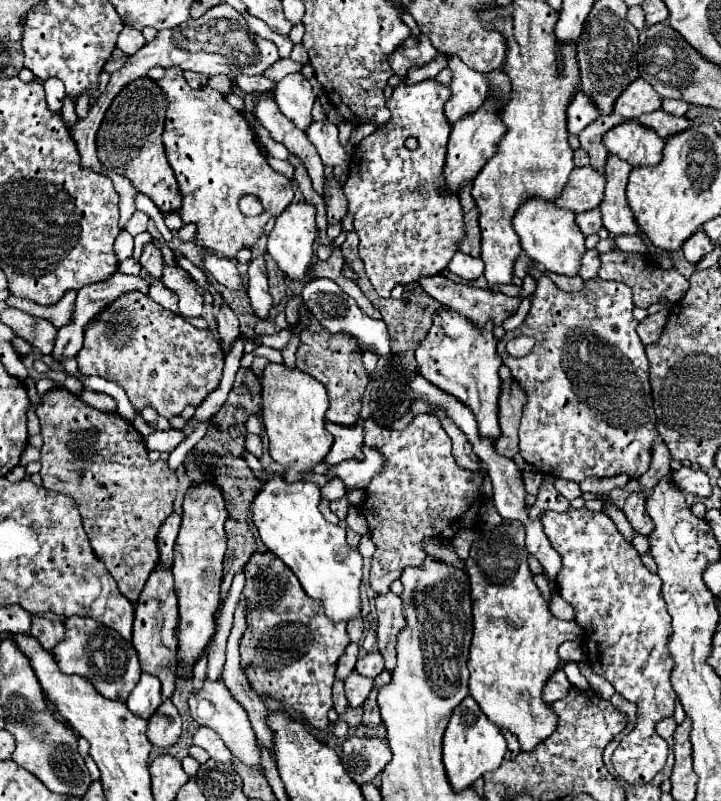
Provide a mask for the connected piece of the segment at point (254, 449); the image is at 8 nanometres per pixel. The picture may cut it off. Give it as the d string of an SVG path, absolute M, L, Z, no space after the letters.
M245 434L245 448L259 458L261 456L261 438L257 434Z

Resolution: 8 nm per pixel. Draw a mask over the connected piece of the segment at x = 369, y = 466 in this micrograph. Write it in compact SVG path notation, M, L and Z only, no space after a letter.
M363 448L363 454L365 454L365 460L359 462L359 460L347 460L347 462L341 462L333 468L329 468L329 472L325 474L325 480L333 480L333 478L339 478L343 484L345 484L345 490L365 490L367 484L371 482L371 478L383 468L383 456L377 452L377 450L371 450L371 448Z

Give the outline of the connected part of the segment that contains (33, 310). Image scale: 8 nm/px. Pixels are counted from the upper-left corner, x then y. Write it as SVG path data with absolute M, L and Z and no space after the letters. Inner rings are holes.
M67 292L57 304L53 306L39 306L39 304L33 304L33 302L27 302L27 300L21 300L21 298L15 298L15 296L9 296L7 300L7 306L13 306L13 308L19 308L27 314L33 314L33 316L41 316L45 320L49 320L57 330L67 326L71 320L73 320L73 304L75 304L75 292Z

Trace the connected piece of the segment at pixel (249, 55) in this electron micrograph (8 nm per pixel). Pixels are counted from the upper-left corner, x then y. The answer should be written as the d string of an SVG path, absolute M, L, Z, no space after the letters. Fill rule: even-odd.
M221 2L221 4L213 6L213 8L209 8L201 18L185 22L185 26L177 26L173 30L157 32L155 40L147 42L141 50L137 50L137 54L133 54L121 70L113 72L111 82L107 84L107 90L97 98L95 106L91 106L89 116L79 120L71 128L71 134L73 134L73 140L77 142L77 148L79 148L81 166L85 166L89 170L97 170L99 174L105 174L105 176L111 178L111 182L113 182L113 186L115 186L115 190L119 194L119 210L121 210L121 220L119 220L121 224L119 226L121 228L125 228L127 220L135 212L135 194L137 194L137 190L133 190L133 184L127 178L117 176L117 174L113 174L109 170L105 172L105 168L101 166L101 162L97 158L97 148L95 148L95 134L97 134L99 124L101 124L101 120L105 116L105 110L109 108L113 98L129 82L145 76L147 70L153 68L153 66L163 66L163 68L179 66L181 70L193 70L193 72L201 72L201 74L207 74L207 76L225 74L229 78L235 78L239 74L247 74L247 76L263 74L277 60L279 60L277 46L271 40L265 40L265 38L257 36L255 32L251 32L245 18L237 10L233 10L229 4Z

